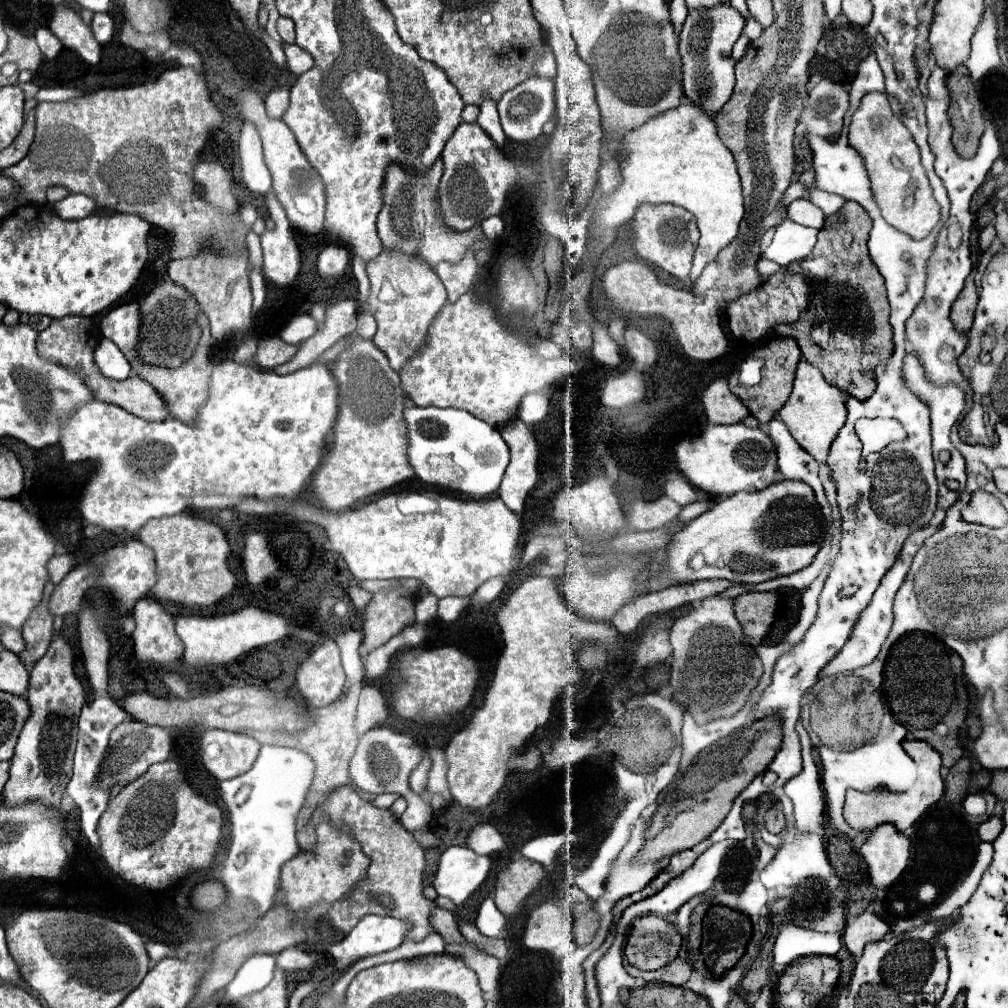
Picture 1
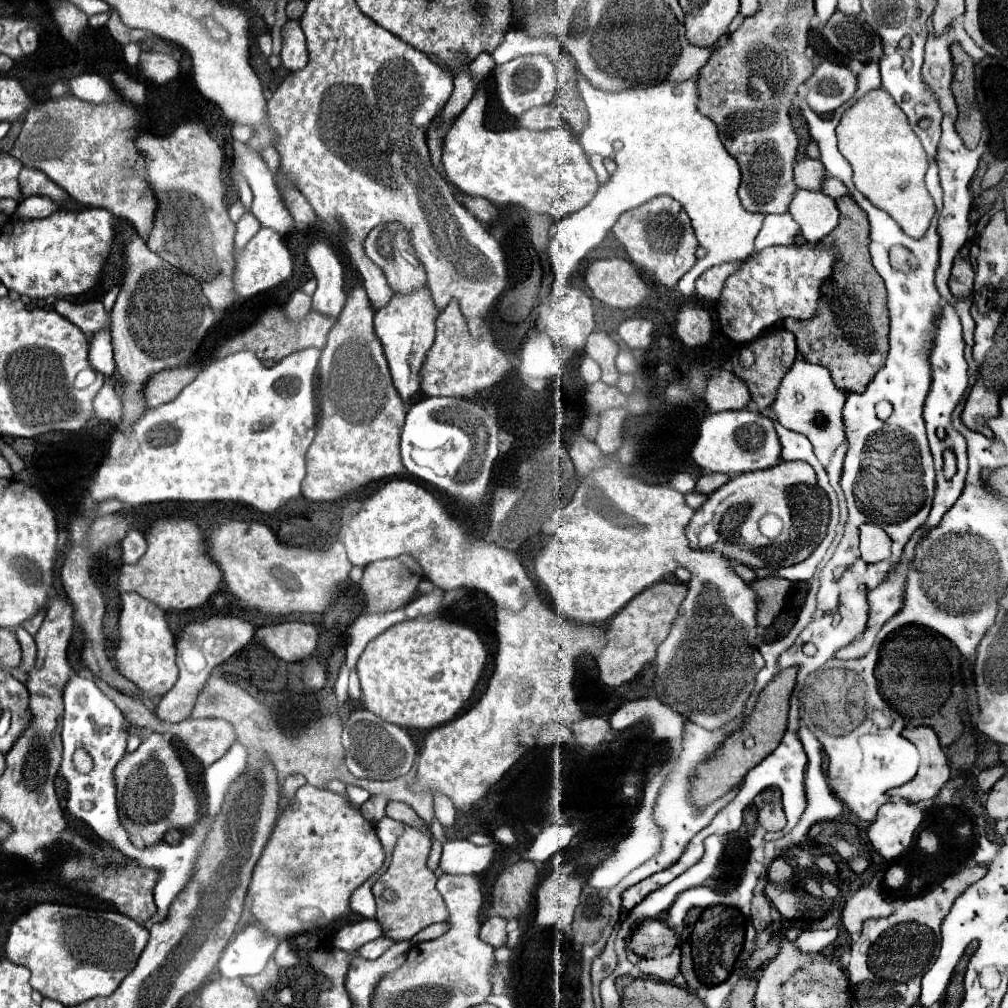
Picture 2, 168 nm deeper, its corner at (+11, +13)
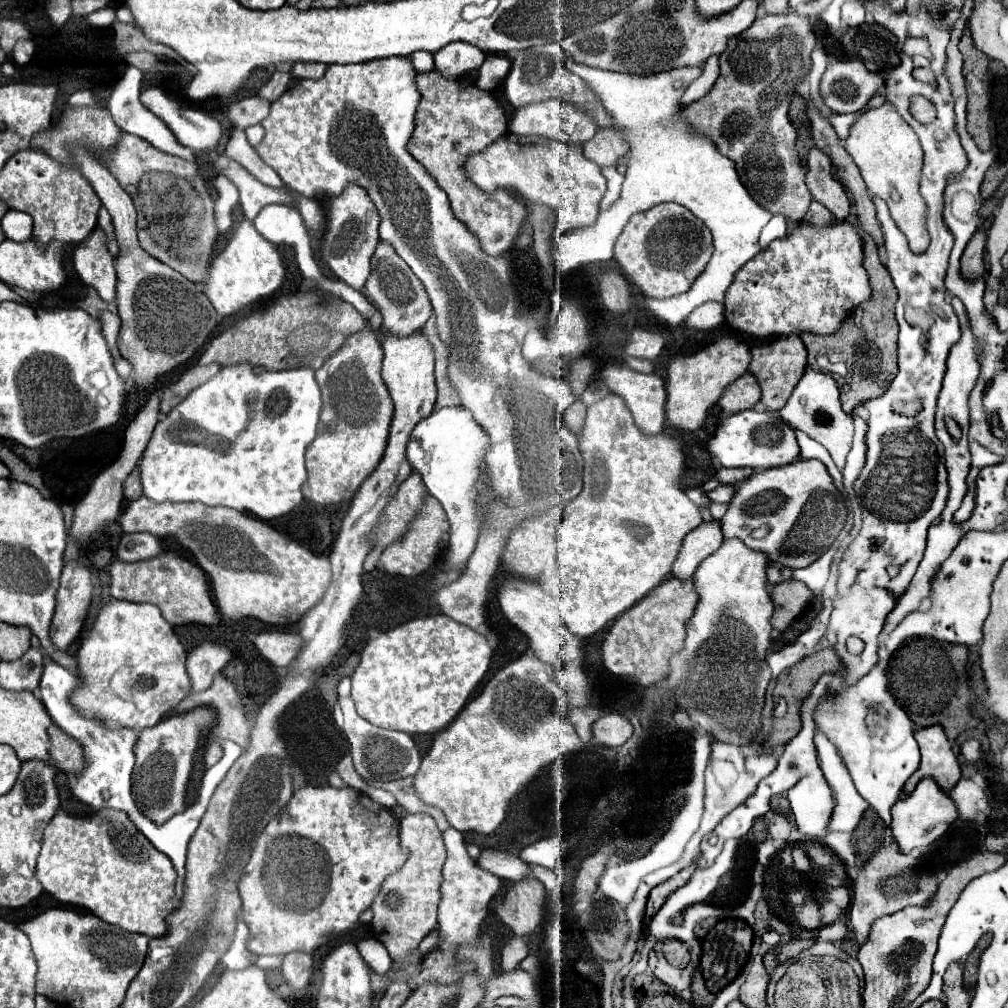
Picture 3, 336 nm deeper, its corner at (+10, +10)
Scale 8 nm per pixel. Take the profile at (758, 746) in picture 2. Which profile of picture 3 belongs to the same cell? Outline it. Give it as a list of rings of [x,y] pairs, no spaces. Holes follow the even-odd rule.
[[[826,648],[820,650],[812,656],[806,656],[804,660],[800,660],[796,666],[784,670],[778,680],[776,680],[776,688],[774,688],[774,724],[772,724],[772,732],[768,736],[768,740],[762,744],[764,752],[768,752],[770,748],[776,750],[780,744],[788,744],[800,730],[800,704],[802,700],[810,694],[810,690],[814,688],[816,680],[826,674],[826,672],[838,672],[842,668],[842,662],[836,658],[834,650]]]

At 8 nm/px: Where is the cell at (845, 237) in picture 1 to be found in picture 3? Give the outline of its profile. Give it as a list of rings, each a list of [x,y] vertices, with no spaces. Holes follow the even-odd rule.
[[[850,214],[844,222],[850,222],[858,236],[862,238],[864,244],[864,268],[868,272],[870,278],[870,288],[872,288],[872,296],[870,300],[862,302],[856,310],[852,310],[840,324],[840,328],[834,334],[828,336],[820,336],[820,334],[800,334],[806,350],[808,350],[808,364],[814,370],[820,370],[820,366],[816,364],[816,354],[826,354],[830,360],[836,362],[844,362],[848,366],[848,374],[846,376],[834,376],[840,388],[840,402],[844,412],[852,412],[856,404],[862,404],[870,398],[878,398],[882,396],[894,374],[898,372],[896,366],[896,342],[898,342],[898,322],[894,318],[894,304],[896,304],[896,290],[890,278],[890,272],[886,270],[886,266],[882,264],[880,256],[878,256],[878,246],[874,244],[874,240],[870,238],[870,234],[866,234],[858,222],[858,218],[854,214]]]

